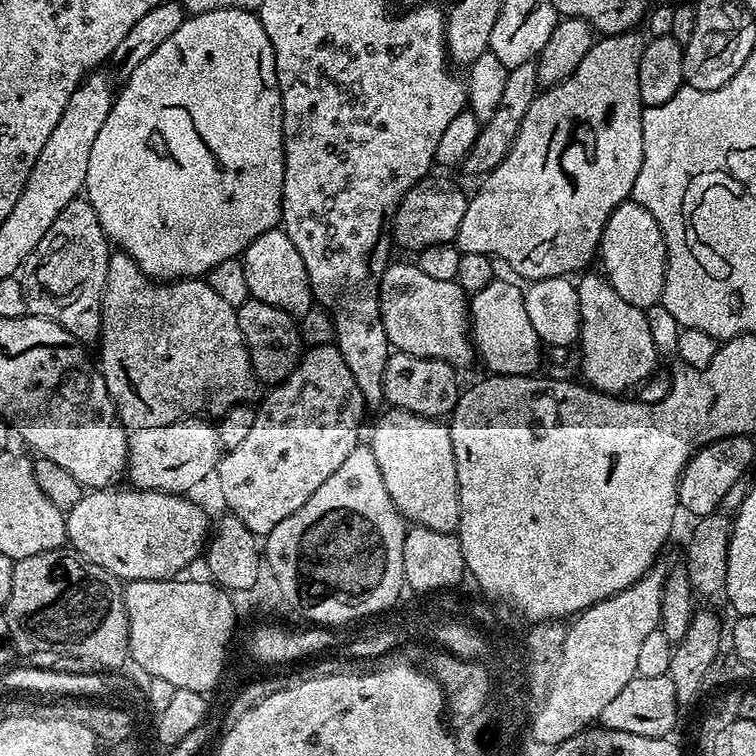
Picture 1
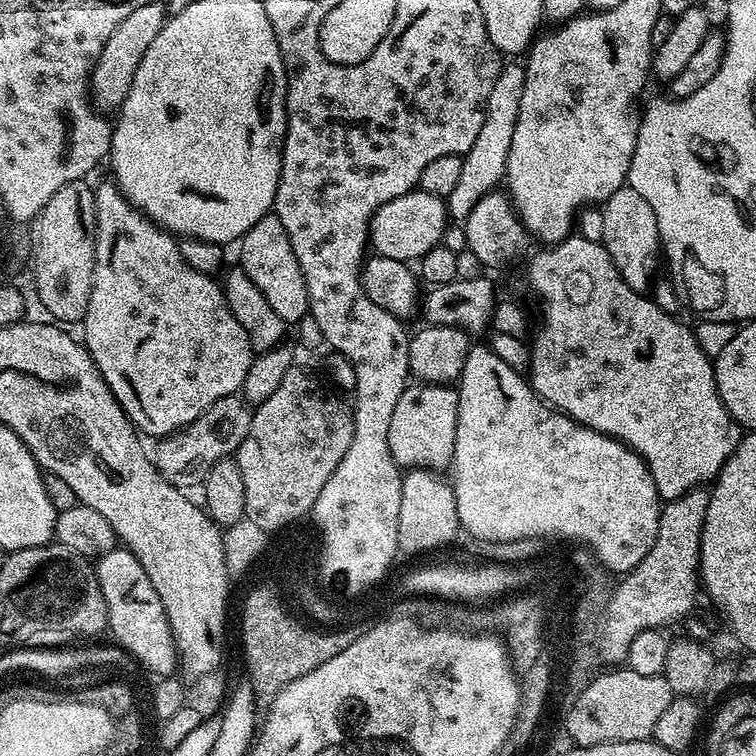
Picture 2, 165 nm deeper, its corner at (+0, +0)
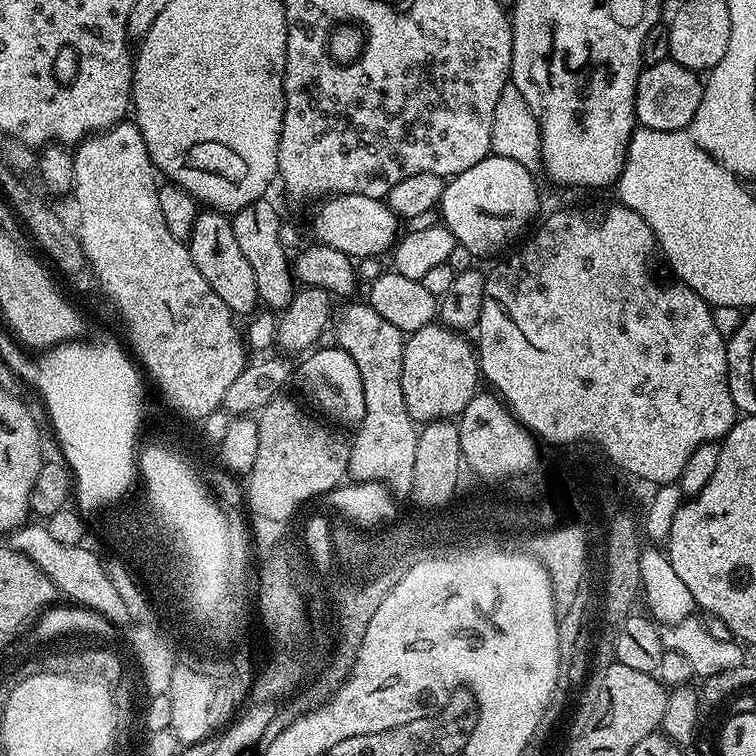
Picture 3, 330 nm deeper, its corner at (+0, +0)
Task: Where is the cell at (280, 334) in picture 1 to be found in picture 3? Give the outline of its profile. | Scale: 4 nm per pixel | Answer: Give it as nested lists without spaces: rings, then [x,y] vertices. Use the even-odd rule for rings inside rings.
[[[215,210],[197,211],[194,230],[186,243],[190,258],[194,258],[194,266],[198,266],[202,278],[206,278],[206,282],[210,282],[210,290],[214,290],[214,294],[218,294],[218,298],[222,298],[222,302],[226,302],[228,309],[237,317],[251,317],[260,304],[258,281],[254,278],[254,269],[250,267],[250,262],[246,262],[246,257],[238,246],[238,238],[234,238],[234,226],[231,219],[225,213]]]

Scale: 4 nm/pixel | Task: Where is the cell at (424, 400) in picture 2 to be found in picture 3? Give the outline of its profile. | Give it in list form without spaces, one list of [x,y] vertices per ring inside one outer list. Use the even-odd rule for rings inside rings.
[[[433,322],[422,326],[422,330],[411,333],[405,339],[404,353],[402,354],[402,398],[406,398],[406,410],[410,418],[417,422],[429,420],[442,420],[456,418],[464,413],[470,406],[470,398],[474,398],[481,383],[478,352],[467,340],[467,335],[461,334],[455,328],[446,328],[439,322]]]

